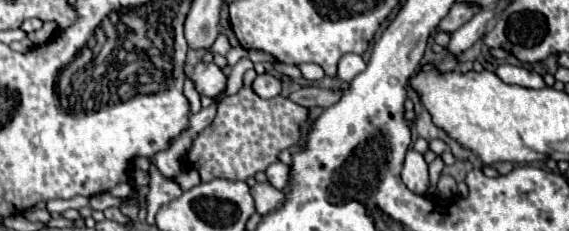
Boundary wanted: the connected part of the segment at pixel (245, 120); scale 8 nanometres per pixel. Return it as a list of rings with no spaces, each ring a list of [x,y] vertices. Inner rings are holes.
[[[254,69],[246,71],[244,87],[236,95],[224,97],[218,105],[216,119],[192,139],[192,145],[184,155],[184,163],[186,167],[198,171],[202,181],[218,177],[246,181],[258,171],[266,171],[272,163],[278,163],[280,151],[300,141],[300,127],[308,119],[308,109],[282,95],[274,99],[258,97],[252,93],[254,77]]]

